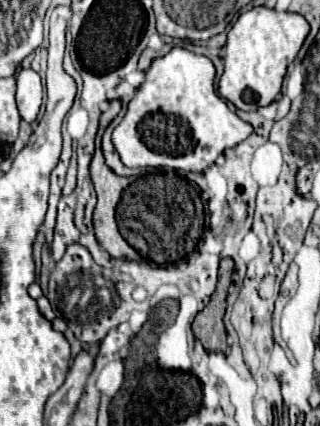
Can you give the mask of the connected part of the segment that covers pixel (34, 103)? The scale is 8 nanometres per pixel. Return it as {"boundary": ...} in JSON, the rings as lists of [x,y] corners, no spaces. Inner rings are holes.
{"boundary":[[[22,68],[18,72],[18,90],[16,90],[16,104],[18,112],[26,122],[34,122],[42,104],[42,80],[40,74],[32,68]]]}

